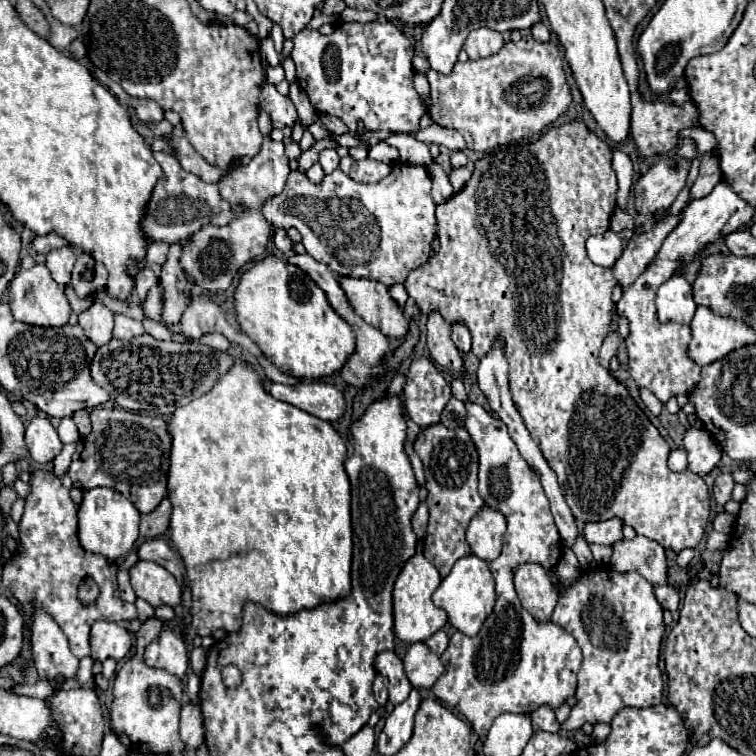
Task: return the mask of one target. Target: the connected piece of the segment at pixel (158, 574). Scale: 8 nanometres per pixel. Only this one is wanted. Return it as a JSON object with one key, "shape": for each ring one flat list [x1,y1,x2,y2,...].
{"shape":[[139,561,131,571,131,587,135,595,153,607,169,605,177,607,181,603,181,589,175,577,153,561]]}

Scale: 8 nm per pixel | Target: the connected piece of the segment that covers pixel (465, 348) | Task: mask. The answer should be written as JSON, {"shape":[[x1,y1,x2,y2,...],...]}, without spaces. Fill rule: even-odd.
{"shape":[[455,323,453,325,453,343,455,343,455,347,463,353,463,355,467,355,467,353,471,353,471,335,469,335,469,329,467,329,467,325,463,325,463,323]]}

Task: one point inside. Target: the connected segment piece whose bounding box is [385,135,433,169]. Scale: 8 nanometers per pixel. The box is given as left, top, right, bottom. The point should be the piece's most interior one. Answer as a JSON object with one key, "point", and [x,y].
{"point":[414,152]}

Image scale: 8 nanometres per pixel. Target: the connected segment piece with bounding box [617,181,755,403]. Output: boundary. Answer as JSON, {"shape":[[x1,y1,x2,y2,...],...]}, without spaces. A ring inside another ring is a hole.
{"shape":[[721,181,711,191,711,195,697,199,687,207,683,221,667,235,657,257,647,265,647,269,637,277,637,281,629,289,625,289,621,301,617,303,617,315,629,321,629,337,625,337,629,373,639,387,649,389,661,403,667,403,671,397,677,395,691,397,693,389,701,381,701,365,697,365,687,355,687,345,691,341,691,327,673,321,661,323,657,319,655,291,681,265,691,263,713,241,727,237,731,231,737,231,737,227,747,223,753,217,753,213,755,207,739,199,739,195,735,195,731,187,727,187,727,183]]}

